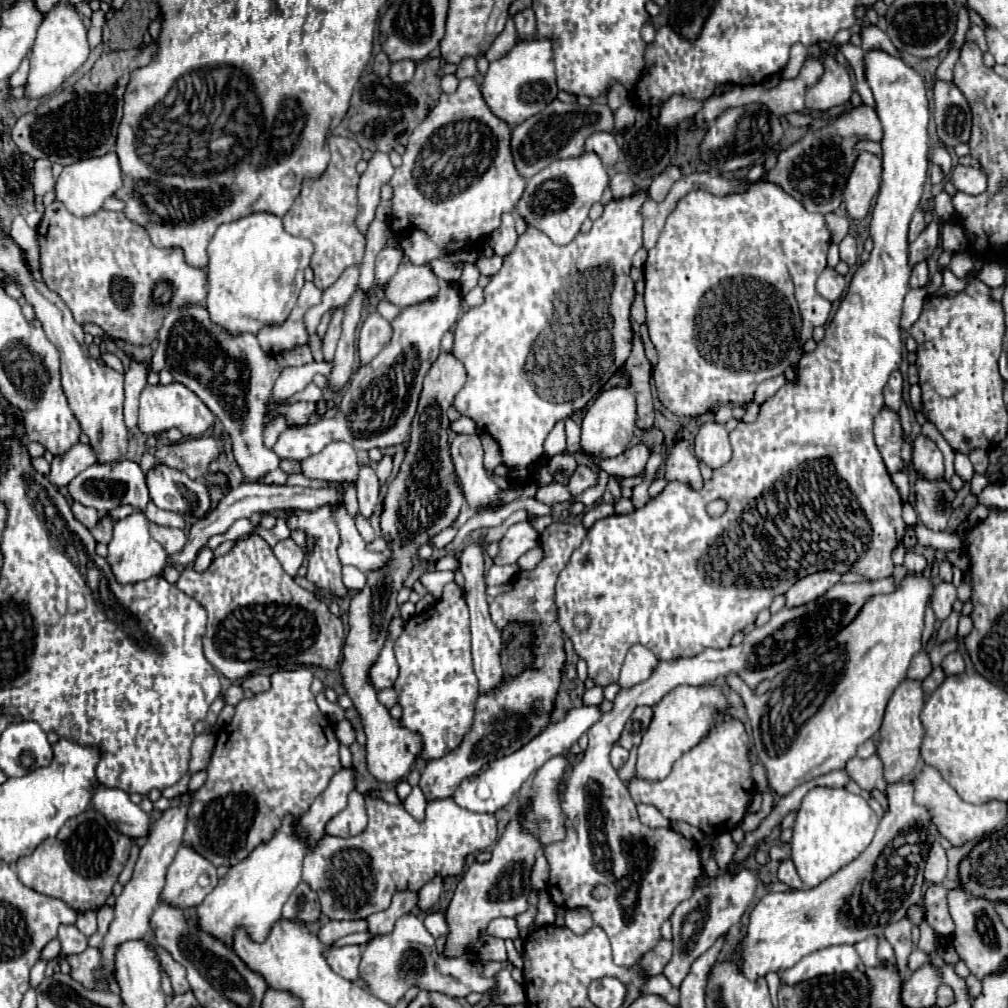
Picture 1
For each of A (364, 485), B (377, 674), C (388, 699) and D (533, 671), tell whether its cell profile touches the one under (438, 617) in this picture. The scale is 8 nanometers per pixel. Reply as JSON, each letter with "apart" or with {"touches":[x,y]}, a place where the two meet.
{"A":"apart","B":{"touches":[396,663]},"C":{"touches":[396,693]},"D":{"touches":[462,738]}}

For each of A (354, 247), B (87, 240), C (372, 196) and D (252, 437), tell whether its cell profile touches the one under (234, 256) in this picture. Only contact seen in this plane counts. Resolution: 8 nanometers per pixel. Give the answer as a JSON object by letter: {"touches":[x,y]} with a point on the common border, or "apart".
{"A":{"touches":[300,237]},"B":{"touches":[206,286]},"C":"apart","D":{"touches":[225,329]}}

